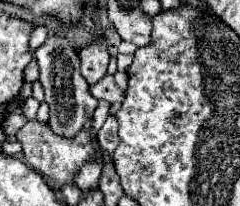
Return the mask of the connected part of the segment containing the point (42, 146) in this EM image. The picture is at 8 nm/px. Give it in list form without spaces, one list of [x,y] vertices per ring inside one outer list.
[[[28,121],[22,129],[18,129],[16,139],[22,143],[22,151],[26,157],[26,163],[30,163],[38,173],[52,179],[56,187],[62,187],[66,183],[72,183],[74,173],[92,159],[92,143],[90,143],[90,123],[84,125],[84,129],[74,139],[64,139],[60,135],[50,133],[48,125],[42,125],[38,121]]]

